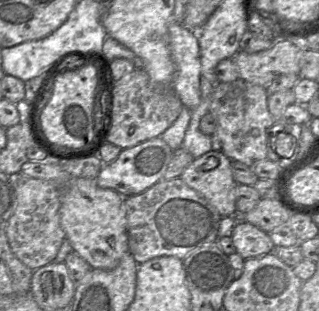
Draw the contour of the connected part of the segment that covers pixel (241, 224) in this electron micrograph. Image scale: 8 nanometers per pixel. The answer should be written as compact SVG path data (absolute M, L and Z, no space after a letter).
M241 219L235 224L231 238L236 253L244 260L274 252L275 245L269 233Z

